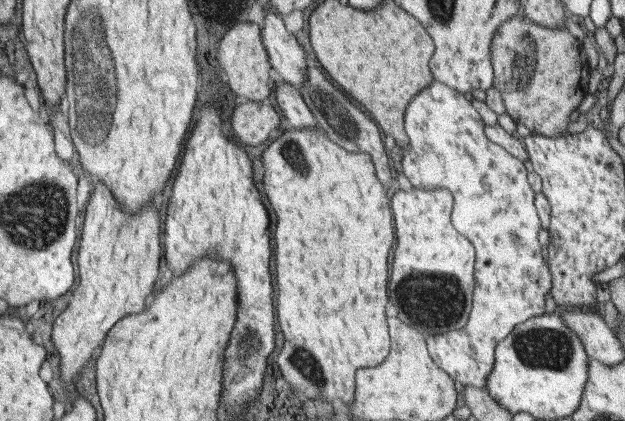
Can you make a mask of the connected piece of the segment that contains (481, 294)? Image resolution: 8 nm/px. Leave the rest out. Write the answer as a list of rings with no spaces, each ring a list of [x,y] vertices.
[[[432,80],[410,101],[404,118],[409,145],[404,150],[402,171],[413,187],[429,190],[446,188],[452,192],[454,211],[451,222],[475,247],[473,306],[462,330],[425,337],[428,353],[448,376],[464,387],[485,389],[494,367],[495,348],[512,334],[512,330],[528,319],[545,314],[546,294],[551,291],[551,271],[542,259],[538,242],[541,221],[535,206],[535,191],[526,178],[524,162],[486,137],[485,123],[472,102],[457,89]]]

